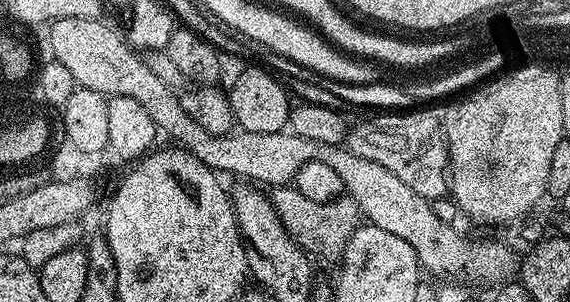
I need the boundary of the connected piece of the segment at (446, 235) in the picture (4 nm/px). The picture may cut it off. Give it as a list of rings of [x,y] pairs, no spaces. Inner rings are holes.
[[[62,18],[61,20],[57,20],[56,22],[50,23],[49,30],[51,30],[51,54],[50,57],[54,59],[54,61],[60,62],[61,64],[65,64],[65,68],[69,68],[69,73],[73,76],[73,80],[75,81],[78,87],[82,89],[97,91],[97,93],[103,95],[106,98],[112,97],[119,97],[119,98],[129,98],[136,100],[145,112],[149,114],[149,118],[153,120],[156,129],[163,133],[165,132],[169,137],[173,138],[176,142],[174,142],[178,147],[187,150],[191,155],[194,156],[195,159],[201,161],[211,170],[216,171],[218,173],[222,172],[229,172],[231,174],[235,174],[237,176],[241,176],[243,180],[251,181],[259,186],[266,186],[267,184],[269,188],[274,188],[276,186],[288,185],[291,181],[294,181],[296,173],[302,168],[305,164],[309,162],[319,162],[321,164],[326,164],[333,170],[333,172],[337,172],[338,175],[341,176],[341,180],[343,182],[344,191],[348,194],[348,197],[352,198],[354,202],[358,205],[360,210],[360,215],[372,226],[377,228],[384,229],[385,232],[390,232],[393,236],[398,236],[401,240],[405,240],[407,244],[411,248],[413,248],[414,252],[417,253],[417,258],[419,260],[420,267],[427,273],[427,271],[435,276],[445,276],[447,278],[459,278],[461,280],[467,280],[469,282],[491,282],[499,277],[501,277],[507,270],[507,268],[511,264],[511,260],[509,258],[508,252],[499,244],[495,242],[483,242],[481,240],[473,240],[471,238],[467,238],[465,235],[461,234],[456,228],[456,225],[453,225],[450,222],[445,222],[441,220],[434,209],[434,205],[430,202],[430,199],[427,199],[423,196],[418,196],[417,192],[413,191],[413,188],[406,187],[404,183],[393,172],[390,172],[387,168],[381,166],[381,164],[376,164],[371,160],[365,160],[364,157],[361,157],[359,154],[355,154],[348,150],[344,145],[337,146],[331,144],[317,144],[316,141],[307,140],[304,137],[299,137],[296,134],[292,133],[290,130],[282,130],[277,133],[261,133],[261,132],[249,132],[248,130],[233,132],[229,135],[217,135],[211,134],[209,132],[205,132],[204,128],[201,127],[201,124],[197,124],[197,120],[194,120],[187,112],[185,112],[185,108],[183,106],[182,99],[180,95],[177,93],[175,94],[172,88],[159,76],[158,72],[154,70],[153,67],[150,66],[149,63],[146,62],[145,59],[142,58],[141,55],[138,54],[136,47],[132,45],[132,43],[128,42],[126,37],[122,33],[119,34],[117,31],[114,30],[111,26],[106,26],[103,23],[103,20],[99,18]]]

